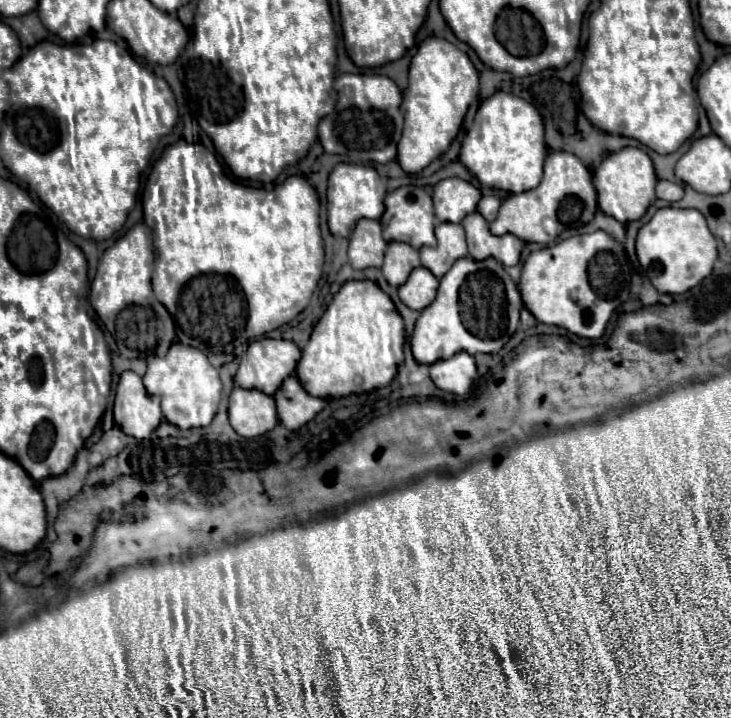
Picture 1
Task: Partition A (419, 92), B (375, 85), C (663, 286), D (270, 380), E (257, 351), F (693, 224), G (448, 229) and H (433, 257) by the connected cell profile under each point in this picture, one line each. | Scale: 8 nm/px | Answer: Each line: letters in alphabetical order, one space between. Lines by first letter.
A
B
C F
D E
G H

